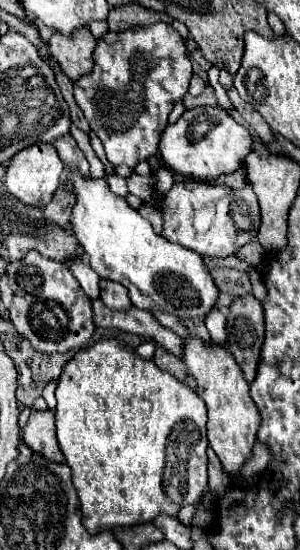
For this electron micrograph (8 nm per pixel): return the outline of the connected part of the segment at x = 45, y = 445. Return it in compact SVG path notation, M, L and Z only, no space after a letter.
M51 410L31 412L27 426L23 428L23 440L33 452L53 462L65 462L65 456L61 454L61 448L57 446L55 416Z

